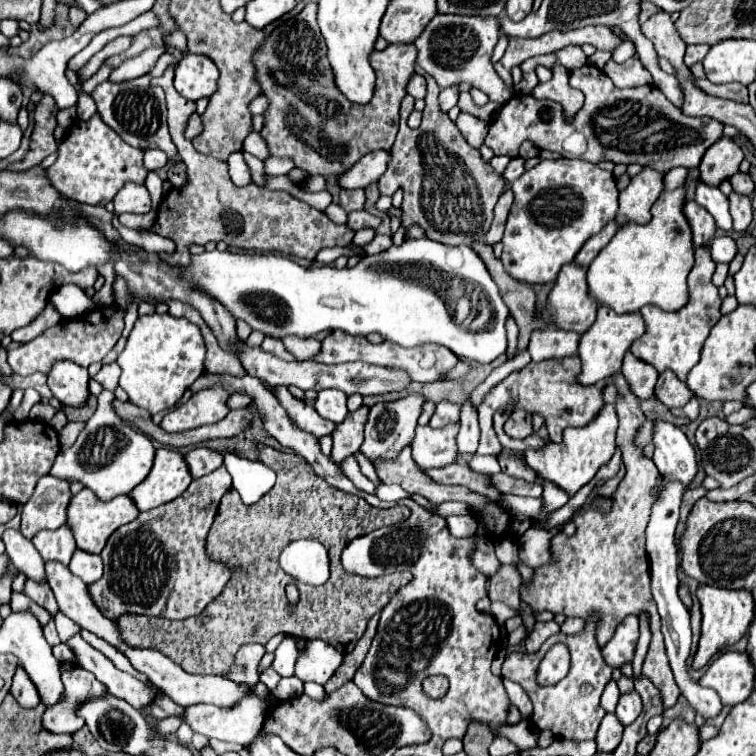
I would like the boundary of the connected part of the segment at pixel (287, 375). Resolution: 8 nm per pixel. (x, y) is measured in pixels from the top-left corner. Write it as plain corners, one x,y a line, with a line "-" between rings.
239,342
239,350
241,350
241,364
247,370
247,374
257,376
261,380
267,380
271,386
299,386
301,390
323,390
323,388
337,388
343,390
347,396
349,394
385,394
385,392
393,392
393,390
401,390
409,384
409,376
403,370
391,370
391,368
383,368
383,366
373,366
367,362
349,362
349,364
337,364
337,366
329,366
329,364
317,364
313,360
307,362
285,362
279,360
267,352
263,352
261,348
247,348
245,342

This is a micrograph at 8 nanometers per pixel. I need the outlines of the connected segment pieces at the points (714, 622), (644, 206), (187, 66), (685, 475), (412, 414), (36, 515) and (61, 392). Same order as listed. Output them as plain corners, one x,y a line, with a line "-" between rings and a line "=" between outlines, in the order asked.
699,586
697,588
697,600
701,604
701,638
699,646
693,658
693,670
703,668
715,654
731,648
735,642
743,638
743,634
749,630
749,624
753,620
753,596
747,590
723,590
715,586
=
643,168
641,174
631,178
631,184
619,194
619,212
615,216
615,220
619,222
619,226
635,222
635,224
647,224
651,220
651,206
655,204
655,200
659,198
659,194
663,192
663,174
653,170
653,168
=
185,54
175,68
175,88
189,100
199,100
215,92
219,70
215,62
201,54
=
653,420
653,446
653,462
659,472
689,486
697,472
697,460
687,436
671,422
=
417,392
417,394
409,394
405,398
393,400
393,402
379,402
371,408
369,412
369,420
365,426
365,440
361,444
361,452
373,462
375,458
383,456
383,458
395,458
399,454
401,448
409,446
415,434
415,426
417,426
417,418
421,416
421,408
425,404
425,398
=
45,474
37,486
29,502
23,506
21,512
21,532
27,538
33,538
43,528
59,528
67,522
67,502
73,496
71,484
63,482
59,478
51,478
51,474
=
55,362
47,374
47,386
53,396
67,406
83,406
89,396
87,368
75,366
75,362

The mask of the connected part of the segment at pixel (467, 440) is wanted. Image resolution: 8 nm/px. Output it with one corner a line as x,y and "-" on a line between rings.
471,396
465,398
461,404
461,422
457,434
459,452
475,452
479,444
479,424
477,424
477,410
471,404

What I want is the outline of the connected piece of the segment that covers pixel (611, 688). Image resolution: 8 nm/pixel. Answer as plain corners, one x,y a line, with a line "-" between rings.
611,680
607,682
605,690
603,690
603,696
601,696
601,706
605,712
613,712
615,706
617,706
617,700
619,700
619,688
617,688
617,682

